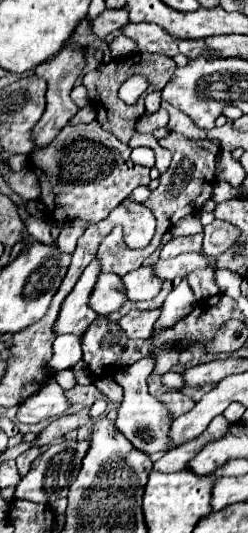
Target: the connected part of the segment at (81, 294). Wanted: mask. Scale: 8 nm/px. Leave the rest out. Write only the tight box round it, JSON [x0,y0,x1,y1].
[54,264,98,336]

